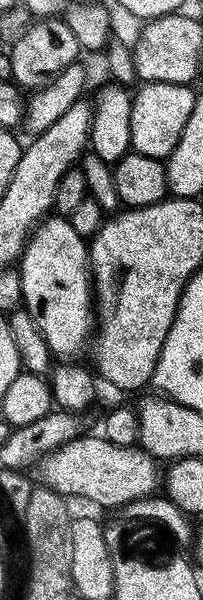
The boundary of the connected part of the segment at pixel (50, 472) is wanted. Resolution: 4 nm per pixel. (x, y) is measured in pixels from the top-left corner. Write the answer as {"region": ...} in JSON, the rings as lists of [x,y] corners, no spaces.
{"region":[[[95,435],[73,437],[51,453],[44,454],[42,464],[43,484],[47,488],[68,499],[85,497],[104,509],[118,509],[131,501],[153,496],[162,481],[161,470],[156,470],[157,458],[151,457],[146,450],[130,445],[114,447],[114,443],[106,443],[106,439]]]}

